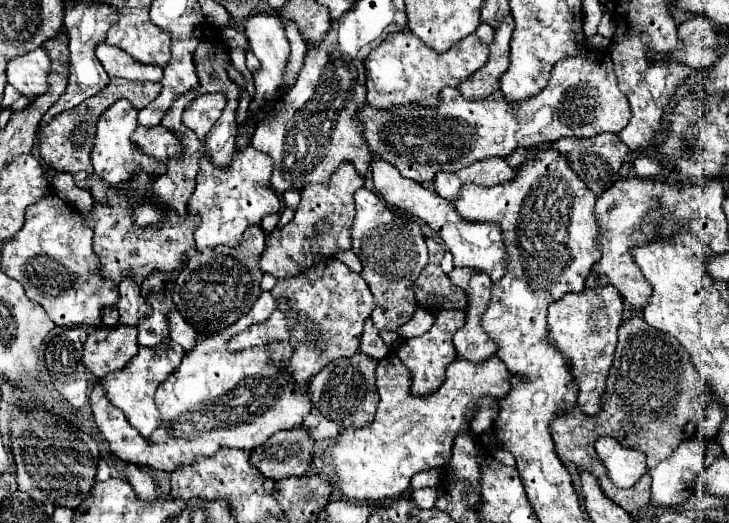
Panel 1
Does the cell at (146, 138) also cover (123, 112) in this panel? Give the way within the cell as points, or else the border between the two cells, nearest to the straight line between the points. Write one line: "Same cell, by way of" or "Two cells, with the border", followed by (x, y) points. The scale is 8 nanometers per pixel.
Two cells, with the border (139, 126), (133, 134), (134, 143), (137, 143), (139, 148), (142, 148), (142, 151), (148, 155), (163, 162), (168, 161)

